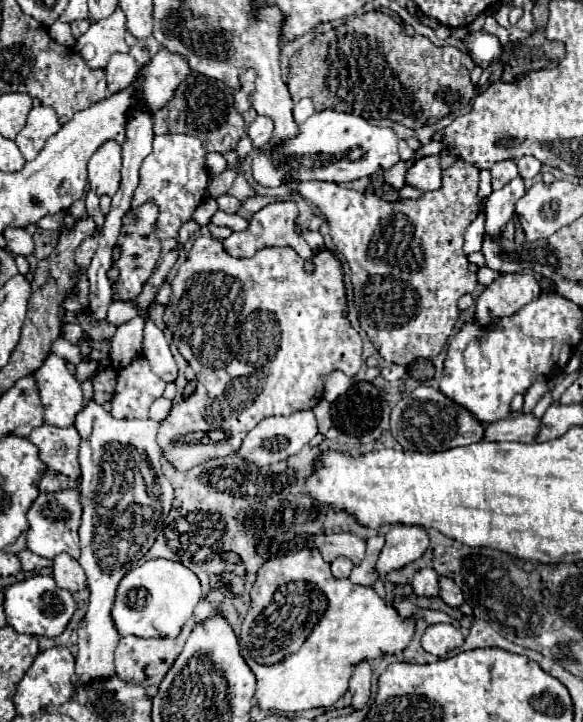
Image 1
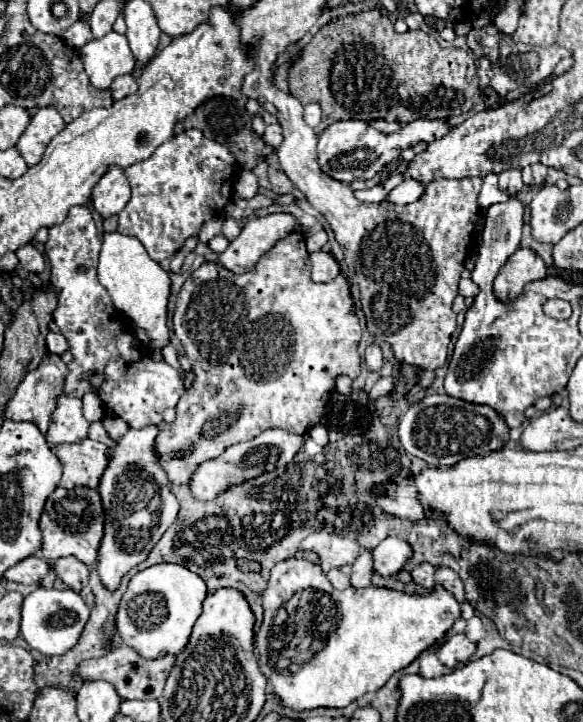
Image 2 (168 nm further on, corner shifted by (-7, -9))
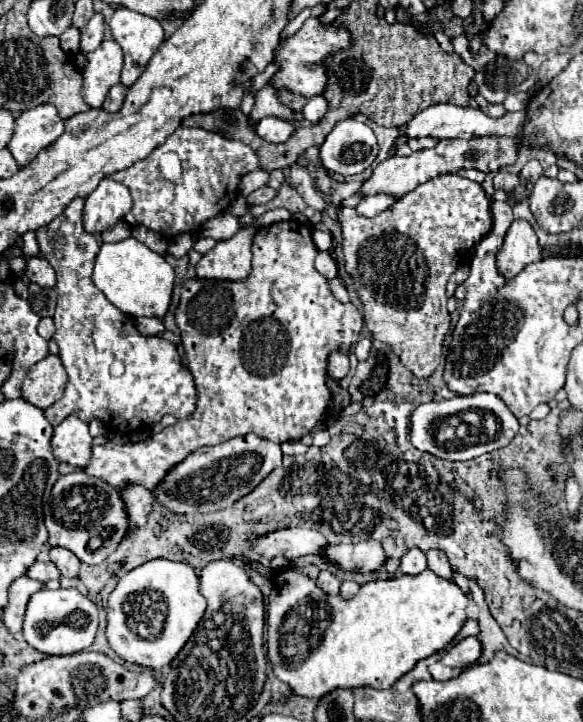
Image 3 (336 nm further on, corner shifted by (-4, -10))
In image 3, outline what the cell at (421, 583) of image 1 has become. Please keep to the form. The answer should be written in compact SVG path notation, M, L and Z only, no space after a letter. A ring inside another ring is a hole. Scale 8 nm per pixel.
M410 548L402 558L400 558L400 572L402 574L412 574L416 576L426 568L426 556L420 548Z

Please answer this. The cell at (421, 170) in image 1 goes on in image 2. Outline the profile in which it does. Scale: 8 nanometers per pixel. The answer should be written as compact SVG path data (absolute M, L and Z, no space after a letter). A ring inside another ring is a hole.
M405 179L399 187L395 187L391 193L389 193L389 201L391 203L397 203L397 205L407 205L407 203L413 203L417 199L421 199L425 193L425 183L419 181L419 179Z

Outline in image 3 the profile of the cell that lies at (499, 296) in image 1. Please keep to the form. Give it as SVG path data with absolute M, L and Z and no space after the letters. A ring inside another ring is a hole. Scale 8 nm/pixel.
M516 218L506 232L502 248L498 250L498 272L502 272L502 276L506 278L512 278L524 266L538 260L542 260L542 252L534 228L530 226L530 222Z

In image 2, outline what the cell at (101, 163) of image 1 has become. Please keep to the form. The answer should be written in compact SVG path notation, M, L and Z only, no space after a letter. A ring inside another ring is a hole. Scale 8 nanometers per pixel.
M109 167L107 173L99 179L99 183L93 189L93 207L97 213L107 219L111 215L117 215L129 201L131 189L129 181L121 167Z

